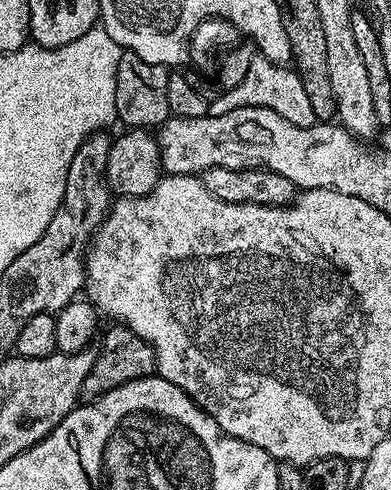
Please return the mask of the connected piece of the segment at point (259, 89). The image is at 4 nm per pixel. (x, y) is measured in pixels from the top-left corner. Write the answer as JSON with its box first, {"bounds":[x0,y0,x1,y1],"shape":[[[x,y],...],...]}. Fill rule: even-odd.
{"bounds":[209,54,318,126],"shape":[[[260,54],[254,55],[251,67],[247,69],[247,75],[243,82],[234,88],[226,88],[220,94],[213,96],[209,101],[209,115],[227,114],[227,110],[255,106],[275,110],[275,114],[283,114],[287,122],[295,122],[295,126],[311,126],[318,123],[315,110],[311,106],[311,98],[307,90],[303,90],[303,82],[292,67],[284,64],[276,64]]]}

